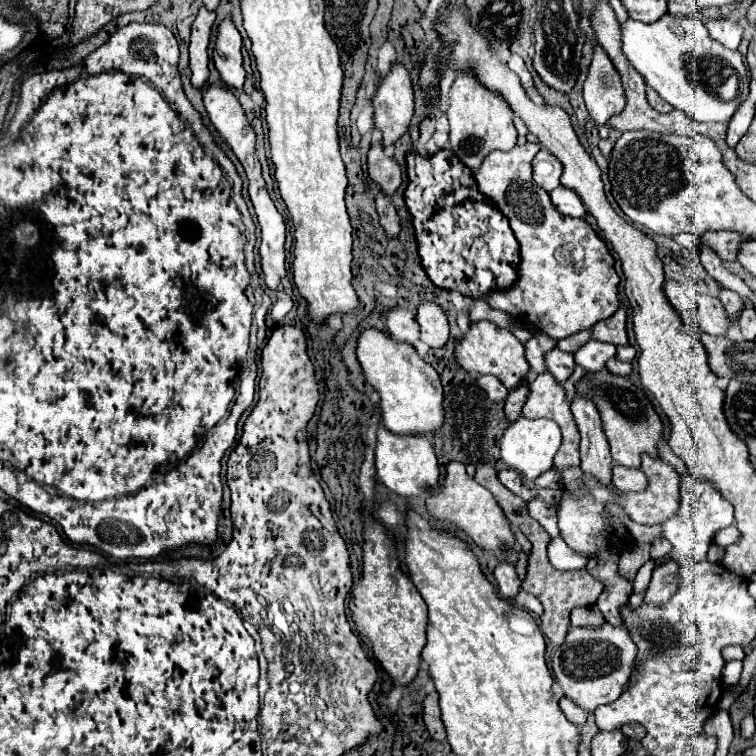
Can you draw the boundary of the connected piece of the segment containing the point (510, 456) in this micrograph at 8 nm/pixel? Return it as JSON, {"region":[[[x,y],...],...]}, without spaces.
{"region":[[[520,415],[502,433],[500,457],[510,469],[516,469],[526,479],[534,481],[538,475],[542,475],[544,471],[552,469],[552,459],[554,459],[554,455],[556,455],[556,451],[560,447],[560,441],[562,441],[560,427],[556,427],[554,421],[548,421],[548,419],[526,419],[526,417]]]}

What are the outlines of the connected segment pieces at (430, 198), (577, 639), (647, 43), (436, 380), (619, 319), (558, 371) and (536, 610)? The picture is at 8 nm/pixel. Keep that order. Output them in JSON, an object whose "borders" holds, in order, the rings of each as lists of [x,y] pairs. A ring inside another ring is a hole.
{"borders":[[[[444,149],[432,157],[420,157],[416,153],[408,155],[408,189],[406,189],[406,205],[414,217],[414,231],[418,239],[418,251],[422,257],[422,265],[436,287],[446,291],[458,291],[466,297],[480,299],[490,291],[506,291],[518,279],[520,265],[520,245],[508,225],[508,219],[498,211],[498,207],[482,195],[476,187],[476,179],[472,171],[454,157],[452,151]]],[[[610,623],[596,629],[572,627],[552,657],[552,673],[566,697],[576,701],[580,707],[594,711],[598,705],[612,703],[622,695],[622,687],[632,673],[636,653],[636,645],[626,627],[612,627]]],[[[666,13],[656,23],[642,23],[636,19],[626,19],[626,23],[620,23],[622,31],[622,53],[628,59],[628,63],[640,71],[640,75],[646,81],[646,87],[652,87],[664,101],[668,101],[674,109],[680,109],[688,115],[692,115],[696,121],[730,121],[738,105],[748,95],[748,73],[746,65],[742,61],[740,51],[726,49],[718,41],[714,41],[704,23],[698,17],[674,17]],[[692,57],[716,57],[726,67],[736,69],[738,77],[738,89],[732,99],[722,99],[714,93],[712,85],[704,83],[698,75],[692,73],[688,67],[688,61]]],[[[376,329],[362,331],[358,339],[358,361],[366,381],[380,393],[384,427],[396,435],[430,435],[444,425],[444,395],[440,375],[416,353],[414,347],[390,339]]],[[[620,307],[612,317],[596,323],[592,329],[592,339],[612,343],[612,345],[628,345],[626,333],[626,309]]],[[[552,349],[546,355],[546,367],[560,383],[564,383],[574,373],[574,365],[576,365],[574,357],[570,353],[560,351],[560,349]]],[[[520,591],[520,597],[516,597],[516,605],[522,607],[522,609],[526,609],[526,611],[530,611],[532,615],[538,615],[538,617],[544,613],[542,603],[534,595],[530,595],[526,591]]]]}

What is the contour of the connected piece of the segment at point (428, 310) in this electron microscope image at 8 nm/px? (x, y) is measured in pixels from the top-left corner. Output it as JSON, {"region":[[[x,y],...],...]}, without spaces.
{"region":[[[422,303],[416,313],[416,323],[420,325],[420,341],[424,341],[428,347],[440,349],[446,345],[450,329],[448,319],[438,305]]]}

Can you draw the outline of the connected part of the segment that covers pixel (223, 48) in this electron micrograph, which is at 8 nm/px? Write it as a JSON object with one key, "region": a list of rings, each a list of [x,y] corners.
{"region":[[[224,19],[218,27],[218,39],[214,45],[214,63],[220,79],[234,89],[242,89],[246,81],[246,71],[242,67],[242,37],[234,27],[232,19]]]}

